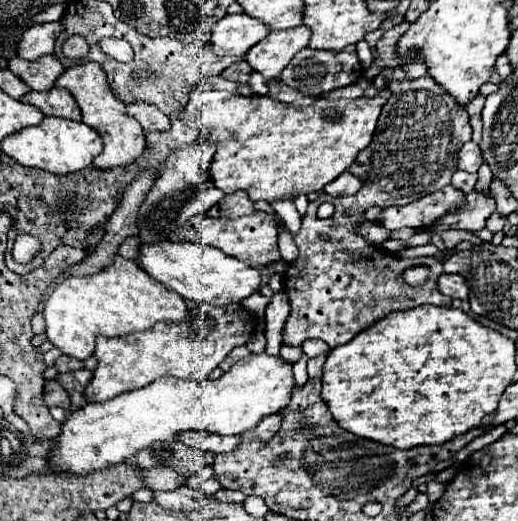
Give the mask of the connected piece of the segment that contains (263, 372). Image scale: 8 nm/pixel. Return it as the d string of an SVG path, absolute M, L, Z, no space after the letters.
M249 354L243 360L239 360L229 372L225 372L219 380L207 380L207 382L193 382L193 380L179 380L171 376L157 378L157 382L151 382L145 388L125 392L109 402L101 404L87 404L81 410L75 410L61 426L61 436L55 438L55 448L49 454L49 462L55 474L71 472L71 474L89 474L107 466L115 466L131 458L137 450L151 446L159 440L171 440L177 432L183 430L205 430L213 434L241 434L245 430L255 428L261 418L281 412L289 406L291 394L295 388L293 378L293 366L291 362L283 360L281 356L269 356L269 354Z

